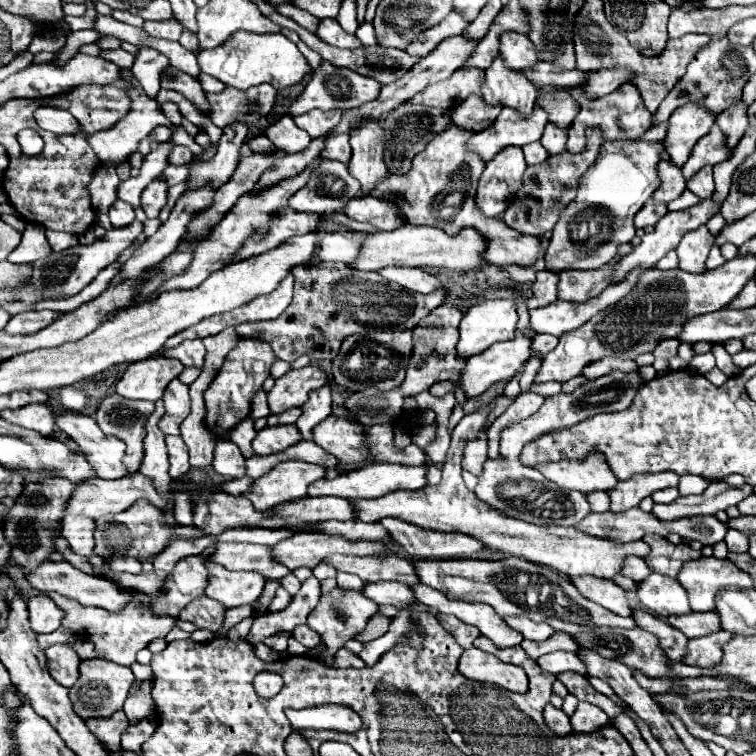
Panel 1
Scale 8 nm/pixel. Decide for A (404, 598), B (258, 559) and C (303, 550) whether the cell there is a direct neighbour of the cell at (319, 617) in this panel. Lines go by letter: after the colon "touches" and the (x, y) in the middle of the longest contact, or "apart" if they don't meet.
A: touches (368, 598)
B: apart
C: apart

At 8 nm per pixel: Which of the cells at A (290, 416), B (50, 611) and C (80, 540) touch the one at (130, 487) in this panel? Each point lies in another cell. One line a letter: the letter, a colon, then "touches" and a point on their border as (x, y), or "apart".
A: apart
B: apart
C: touches (81, 515)

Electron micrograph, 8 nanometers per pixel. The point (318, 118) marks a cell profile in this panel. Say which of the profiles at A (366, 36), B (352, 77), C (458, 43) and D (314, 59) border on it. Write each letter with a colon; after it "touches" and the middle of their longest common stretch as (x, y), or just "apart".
A: apart
B: touches (318, 110)
C: touches (339, 123)
D: apart

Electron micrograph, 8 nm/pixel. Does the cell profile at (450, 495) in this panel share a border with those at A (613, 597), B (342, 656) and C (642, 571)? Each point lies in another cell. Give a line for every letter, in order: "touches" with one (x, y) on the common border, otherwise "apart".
A: touches (593, 576)
B: apart
C: touches (628, 558)

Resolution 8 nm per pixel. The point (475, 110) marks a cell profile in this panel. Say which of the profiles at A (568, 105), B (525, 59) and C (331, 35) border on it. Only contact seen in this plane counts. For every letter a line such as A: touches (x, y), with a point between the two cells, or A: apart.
A: apart
B: apart
C: apart

